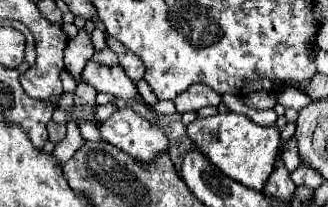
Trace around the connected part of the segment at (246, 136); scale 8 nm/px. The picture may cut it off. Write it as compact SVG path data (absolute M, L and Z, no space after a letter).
M216 113L212 117L198 117L188 125L188 137L212 165L216 165L224 175L248 185L250 189L262 191L268 175L272 173L274 159L280 147L280 131L276 127L260 127L242 113Z

